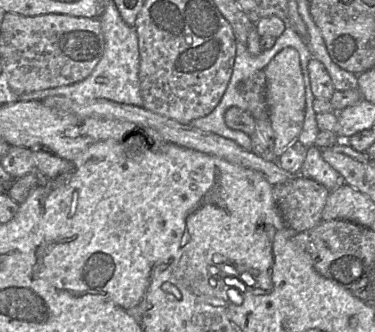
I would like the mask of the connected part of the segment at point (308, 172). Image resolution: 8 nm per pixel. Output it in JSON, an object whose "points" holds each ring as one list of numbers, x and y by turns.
{"points":[[316,146,308,148,299,177,313,179,330,192,343,184,342,176,323,159,321,149]]}

